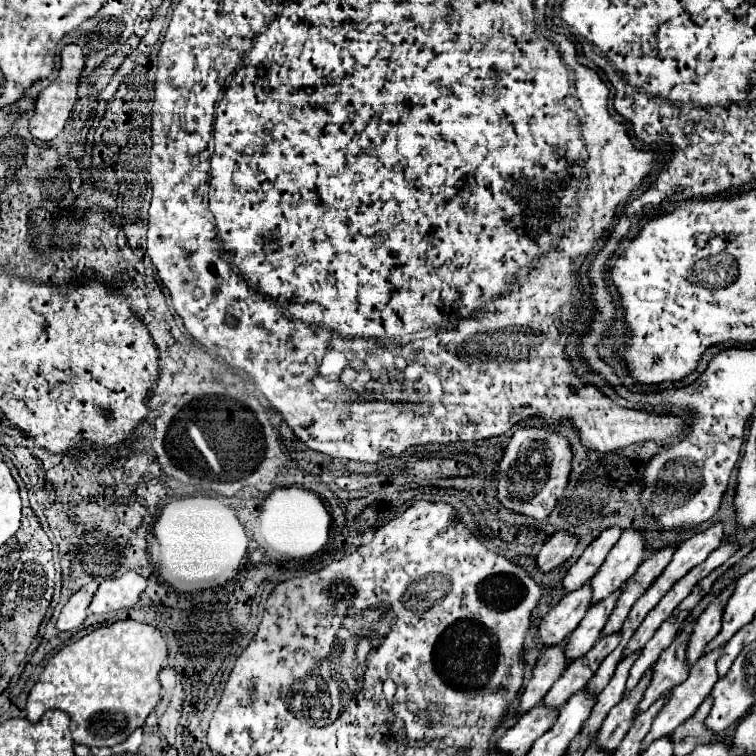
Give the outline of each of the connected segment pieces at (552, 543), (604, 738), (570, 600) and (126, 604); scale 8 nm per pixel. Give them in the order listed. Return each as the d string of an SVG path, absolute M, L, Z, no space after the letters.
M564 530L554 532L554 534L546 540L546 544L542 546L542 550L540 550L540 554L538 554L538 566L540 566L544 572L548 572L548 570L560 566L562 562L566 562L566 560L572 556L576 544L578 544L578 536L574 536L574 534L570 534L570 532L564 532Z
M652 668L646 672L646 676L640 678L640 682L636 684L634 690L628 692L628 696L624 696L624 700L620 700L606 716L596 740L598 744L602 744L602 748L606 746L606 750L614 752L618 748L618 744L624 740L626 732L630 730L632 722L634 722L634 716L636 716L636 710L638 710L638 704L648 688L652 680Z
M586 582L574 592L568 592L554 610L550 610L540 624L540 642L554 646L574 632L592 604L592 584Z
M126 572L120 578L104 580L90 604L90 612L106 614L120 608L130 608L138 602L140 594L146 590L146 580L136 572Z

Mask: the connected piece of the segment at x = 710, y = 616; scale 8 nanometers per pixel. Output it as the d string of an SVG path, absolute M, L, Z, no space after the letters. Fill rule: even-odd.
M734 584L726 586L726 590L720 596L716 596L710 602L710 606L700 614L700 618L696 620L696 626L694 626L690 644L688 644L688 652L686 652L690 664L694 664L702 656L706 644L720 632L722 614L724 614L724 608L726 608L728 598L732 596L732 592L734 592Z

